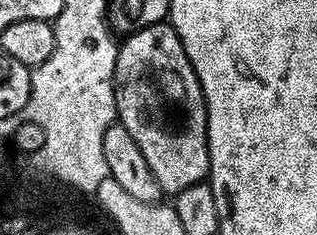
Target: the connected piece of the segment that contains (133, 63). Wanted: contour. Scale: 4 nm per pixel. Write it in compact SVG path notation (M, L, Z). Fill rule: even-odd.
M170 22L154 23L132 31L118 44L115 65L115 99L118 122L129 129L137 149L145 157L157 185L175 196L189 185L208 178L207 106L197 73L171 27Z

